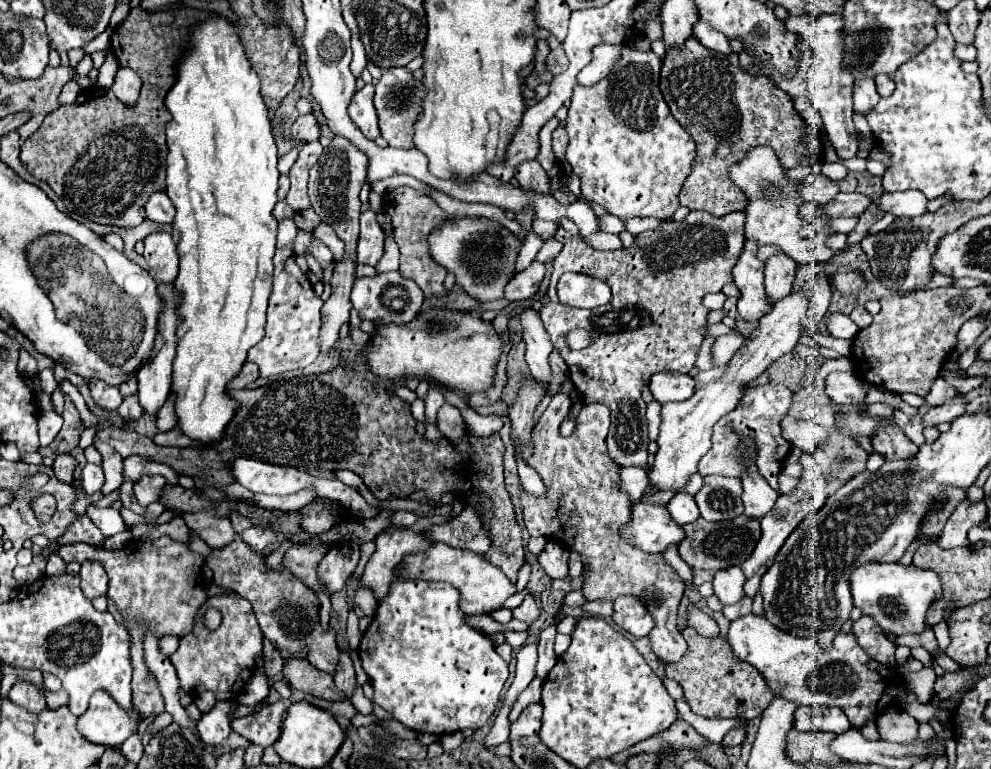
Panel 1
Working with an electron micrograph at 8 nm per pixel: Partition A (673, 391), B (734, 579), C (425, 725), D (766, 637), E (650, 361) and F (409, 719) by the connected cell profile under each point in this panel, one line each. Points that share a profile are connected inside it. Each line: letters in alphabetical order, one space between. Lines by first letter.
A
B
C F
D
E

